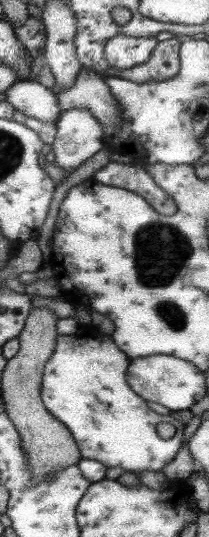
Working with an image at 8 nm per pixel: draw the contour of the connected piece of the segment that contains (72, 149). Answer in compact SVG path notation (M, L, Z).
M69 109L59 113L52 143L54 165L71 173L97 153L105 144L102 125L87 109Z

